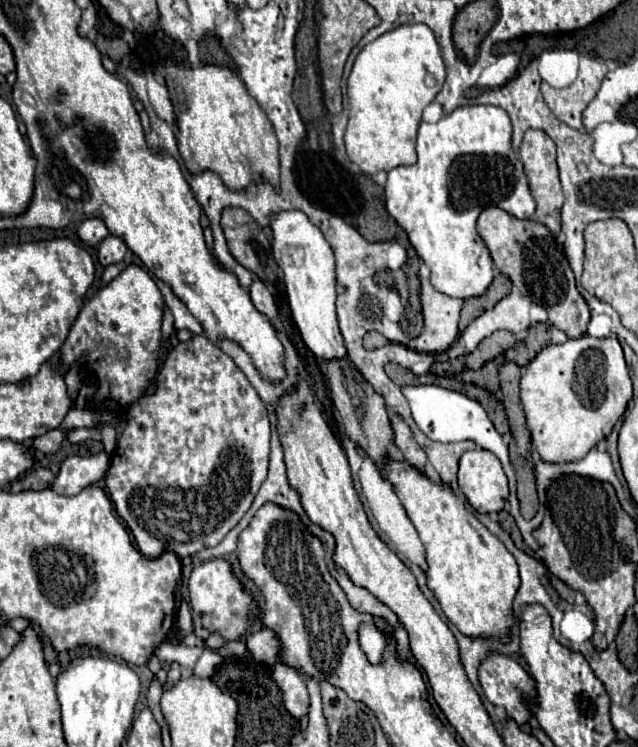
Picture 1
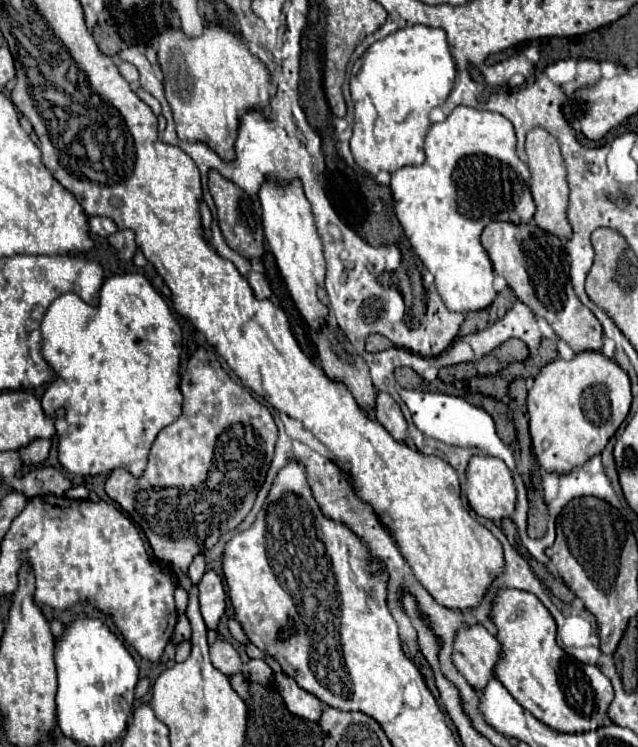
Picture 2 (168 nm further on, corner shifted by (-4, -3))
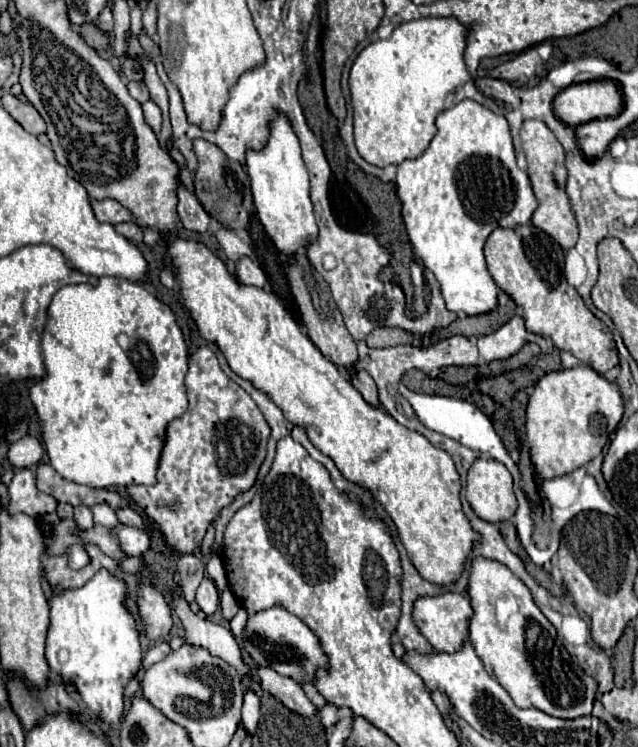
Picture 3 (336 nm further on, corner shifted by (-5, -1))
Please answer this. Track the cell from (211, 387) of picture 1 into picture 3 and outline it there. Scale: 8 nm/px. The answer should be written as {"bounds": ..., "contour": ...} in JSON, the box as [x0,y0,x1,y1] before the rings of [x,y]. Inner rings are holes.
{"bounds":[126,346,270,554],"contour":[[[200,346],[188,362],[190,368],[186,374],[186,392],[190,406],[182,418],[172,420],[166,428],[156,484],[126,486],[128,496],[158,526],[166,544],[178,554],[194,554],[200,548],[208,526],[220,516],[220,512],[230,506],[238,494],[248,492],[254,486],[260,464],[266,458],[266,444],[270,438],[270,426],[258,404],[222,372],[216,354],[208,346]]]}

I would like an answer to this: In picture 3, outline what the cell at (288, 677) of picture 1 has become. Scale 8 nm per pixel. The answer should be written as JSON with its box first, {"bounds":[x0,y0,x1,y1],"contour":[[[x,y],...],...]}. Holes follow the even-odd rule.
{"bounds":[316,704,338,728],"contour":[[[326,704],[326,706],[322,706],[322,708],[316,708],[316,716],[320,718],[320,722],[322,722],[326,728],[328,728],[328,726],[334,726],[334,724],[338,722],[336,712],[338,712],[338,708],[336,708],[336,706],[330,706],[330,704]]]}

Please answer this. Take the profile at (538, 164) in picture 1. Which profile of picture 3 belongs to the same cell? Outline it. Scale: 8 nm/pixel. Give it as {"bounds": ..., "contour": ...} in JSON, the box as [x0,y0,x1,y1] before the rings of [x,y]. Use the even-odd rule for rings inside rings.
{"bounds":[522,120,578,250],"contour":[[[526,120],[522,124],[522,148],[526,152],[528,160],[528,176],[532,182],[534,196],[538,200],[538,208],[532,216],[532,224],[546,234],[550,234],[564,250],[570,250],[578,240],[578,226],[576,218],[572,216],[568,196],[564,192],[566,188],[566,166],[564,166],[564,150],[562,144],[556,140],[556,136],[550,132],[550,128],[540,120]]]}

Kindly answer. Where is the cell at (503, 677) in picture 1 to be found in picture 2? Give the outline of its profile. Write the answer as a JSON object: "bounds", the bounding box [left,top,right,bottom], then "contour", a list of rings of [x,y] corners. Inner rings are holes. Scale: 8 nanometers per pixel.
{"bounds":[453,624,499,690],"contour":[[[483,624],[457,630],[453,642],[453,664],[473,688],[481,690],[489,678],[493,678],[499,654],[499,642],[485,630]]]}

